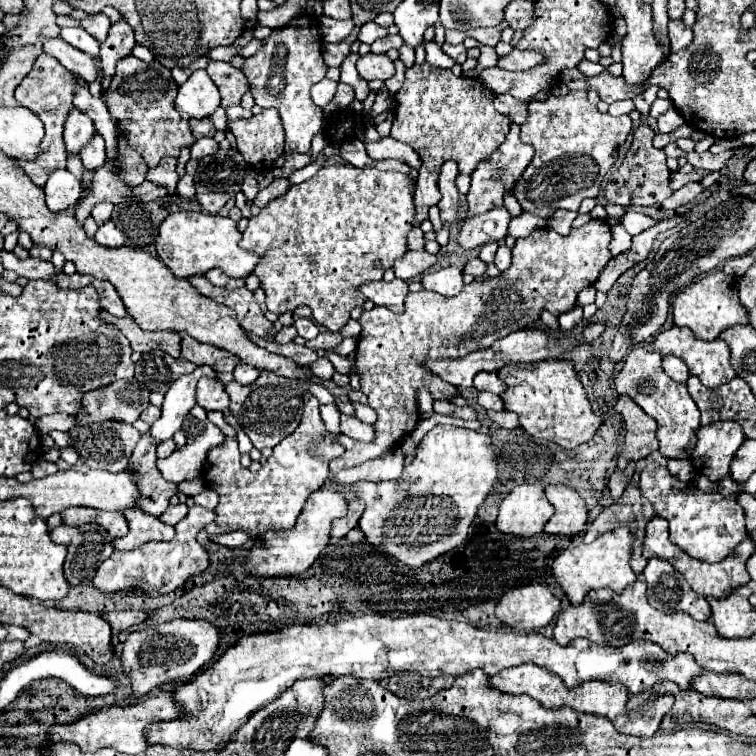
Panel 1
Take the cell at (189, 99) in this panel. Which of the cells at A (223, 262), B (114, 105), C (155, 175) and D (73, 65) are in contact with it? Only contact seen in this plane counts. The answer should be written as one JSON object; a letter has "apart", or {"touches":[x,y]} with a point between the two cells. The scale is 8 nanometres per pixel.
{"A":"apart","B":{"touches":[176,108]},"C":"apart","D":"apart"}

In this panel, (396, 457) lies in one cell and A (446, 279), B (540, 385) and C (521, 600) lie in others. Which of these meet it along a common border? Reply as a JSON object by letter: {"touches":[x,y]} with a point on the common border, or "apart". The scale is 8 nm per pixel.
{"A":"apart","B":"apart","C":"apart"}

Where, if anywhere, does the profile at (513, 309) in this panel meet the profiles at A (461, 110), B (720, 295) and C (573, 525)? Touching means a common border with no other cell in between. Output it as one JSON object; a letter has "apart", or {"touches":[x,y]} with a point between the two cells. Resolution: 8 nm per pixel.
{"A":"apart","B":"apart","C":"apart"}

